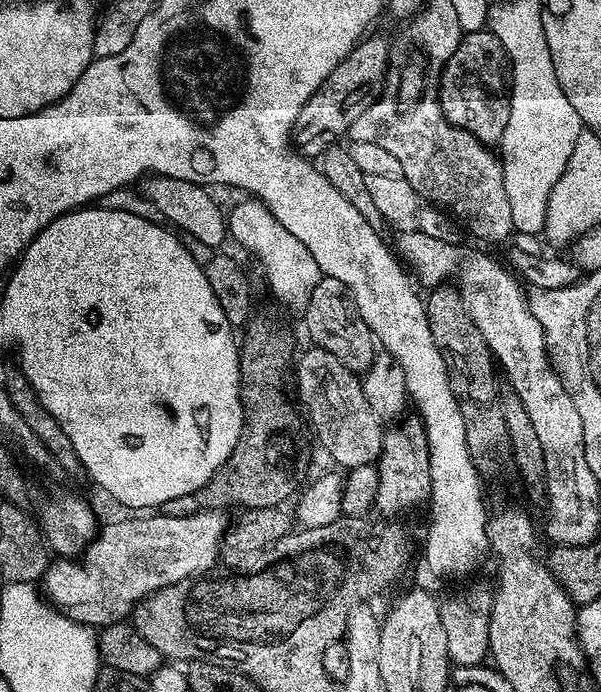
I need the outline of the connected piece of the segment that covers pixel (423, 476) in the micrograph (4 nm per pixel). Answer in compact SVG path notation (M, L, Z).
M405 415L385 431L382 454L375 467L379 474L375 503L382 511L389 512L389 517L396 518L399 512L408 512L419 504L429 503L432 495L430 446L419 415Z

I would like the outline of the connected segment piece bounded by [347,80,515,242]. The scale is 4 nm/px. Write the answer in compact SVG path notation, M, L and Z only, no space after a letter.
M387 81L382 95L379 95L351 123L347 137L356 142L376 142L384 147L401 163L402 177L419 194L423 201L435 204L453 214L455 219L466 220L469 230L478 238L488 242L502 242L515 231L512 224L511 209L504 187L503 168L499 157L469 129L460 129L447 121L435 98L423 97L413 103L410 110L400 110L401 103L397 98L398 86L395 81Z

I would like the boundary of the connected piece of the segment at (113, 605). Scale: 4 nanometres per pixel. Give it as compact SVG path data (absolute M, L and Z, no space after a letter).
M201 510L186 518L166 518L159 514L136 514L133 520L116 520L99 529L92 543L84 549L82 558L56 558L49 563L42 577L42 588L47 599L59 611L79 624L99 630L110 624L127 621L137 604L171 584L191 580L207 573L221 555L221 544L229 531L224 512Z

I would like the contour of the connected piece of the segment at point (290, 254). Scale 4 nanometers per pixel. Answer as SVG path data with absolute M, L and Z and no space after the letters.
M240 199L244 200L238 201L226 212L229 237L235 240L236 236L237 242L246 251L253 252L260 259L269 288L286 307L304 309L310 302L310 294L314 294L314 286L318 286L322 275L318 262L314 262L310 250L306 250L306 246L298 242L298 238L294 238L294 234L290 234L290 230L286 230L286 226L282 226L278 218L274 218L274 214L270 214L270 210L261 200Z

